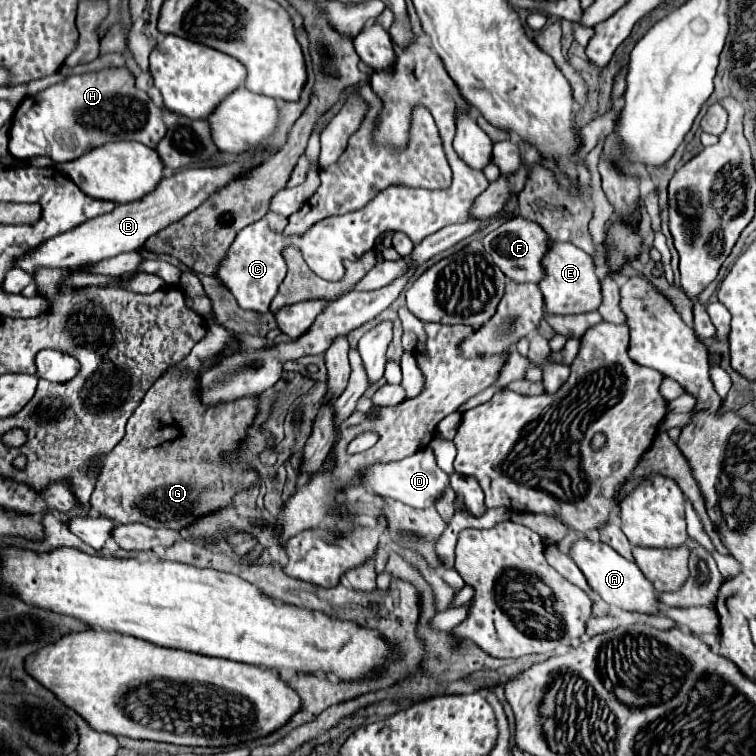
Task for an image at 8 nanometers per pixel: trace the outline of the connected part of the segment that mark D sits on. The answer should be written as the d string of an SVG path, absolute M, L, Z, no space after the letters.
M426 447L426 449L422 449L422 451L418 451L418 453L410 455L410 457L406 457L406 459L368 467L362 473L362 477L360 477L360 485L372 487L384 499L390 497L390 499L402 501L402 503L406 503L410 507L424 509L424 507L434 505L444 495L444 491L450 489L450 477L438 467L434 451Z

